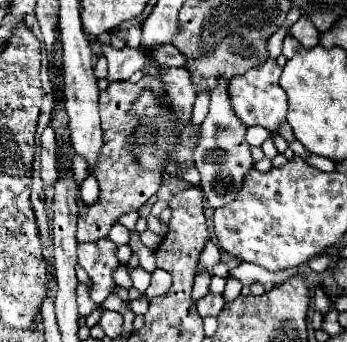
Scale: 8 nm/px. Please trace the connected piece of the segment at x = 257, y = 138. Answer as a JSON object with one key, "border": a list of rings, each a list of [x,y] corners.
{"border":[[[255,125],[255,127],[247,129],[247,141],[249,141],[249,145],[261,145],[269,137],[271,137],[271,131],[265,129],[265,127],[257,127]]]}

